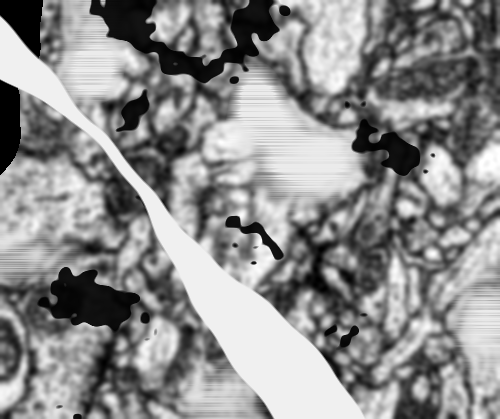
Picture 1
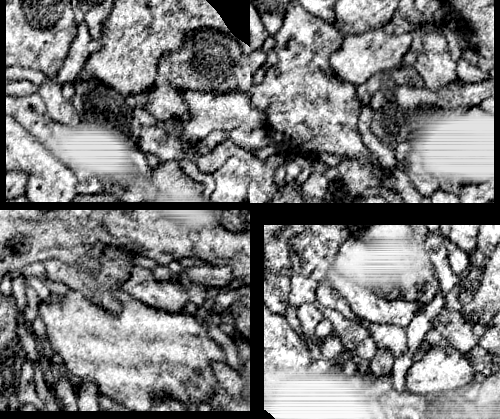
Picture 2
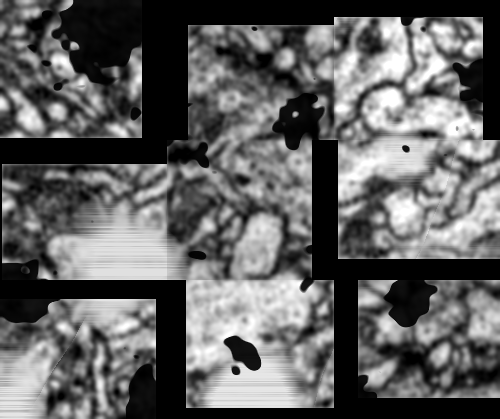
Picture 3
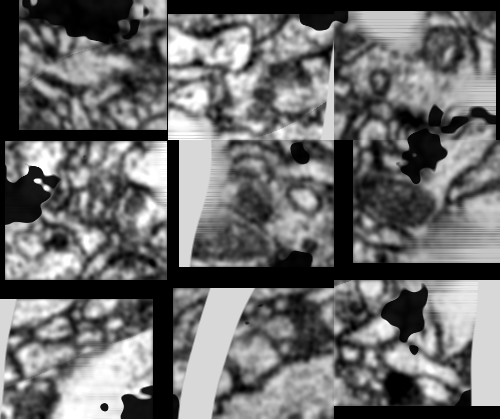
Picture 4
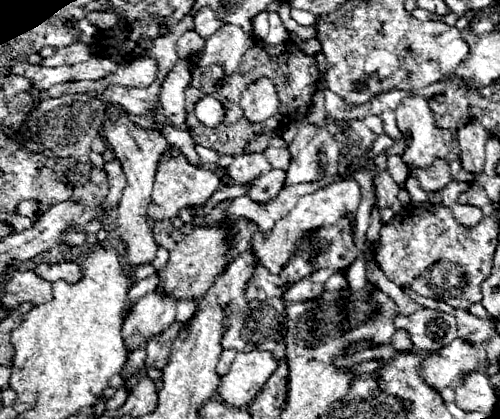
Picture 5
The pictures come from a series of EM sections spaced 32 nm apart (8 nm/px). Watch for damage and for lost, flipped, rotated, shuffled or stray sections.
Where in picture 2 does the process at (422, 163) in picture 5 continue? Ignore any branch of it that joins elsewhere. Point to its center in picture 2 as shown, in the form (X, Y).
(359, 58)

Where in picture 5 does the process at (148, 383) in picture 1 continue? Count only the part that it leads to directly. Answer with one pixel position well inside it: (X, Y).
(434, 177)

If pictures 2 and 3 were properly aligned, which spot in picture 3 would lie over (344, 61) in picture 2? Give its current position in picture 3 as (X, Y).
(276, 220)

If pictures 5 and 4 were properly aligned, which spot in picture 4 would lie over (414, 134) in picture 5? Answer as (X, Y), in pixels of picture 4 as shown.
(49, 168)

